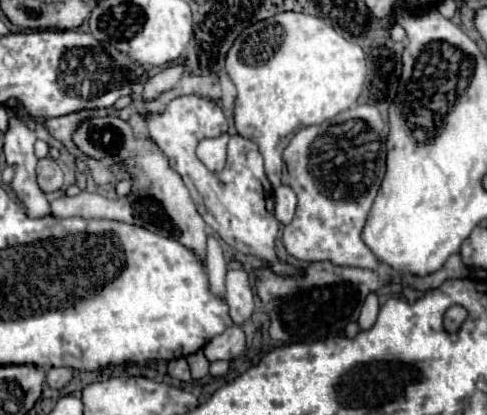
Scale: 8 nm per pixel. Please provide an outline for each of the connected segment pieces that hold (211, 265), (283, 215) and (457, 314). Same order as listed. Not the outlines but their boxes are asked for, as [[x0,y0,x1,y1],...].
[[205,233,225,297],[275,185,297,225],[445,307,465,333]]

